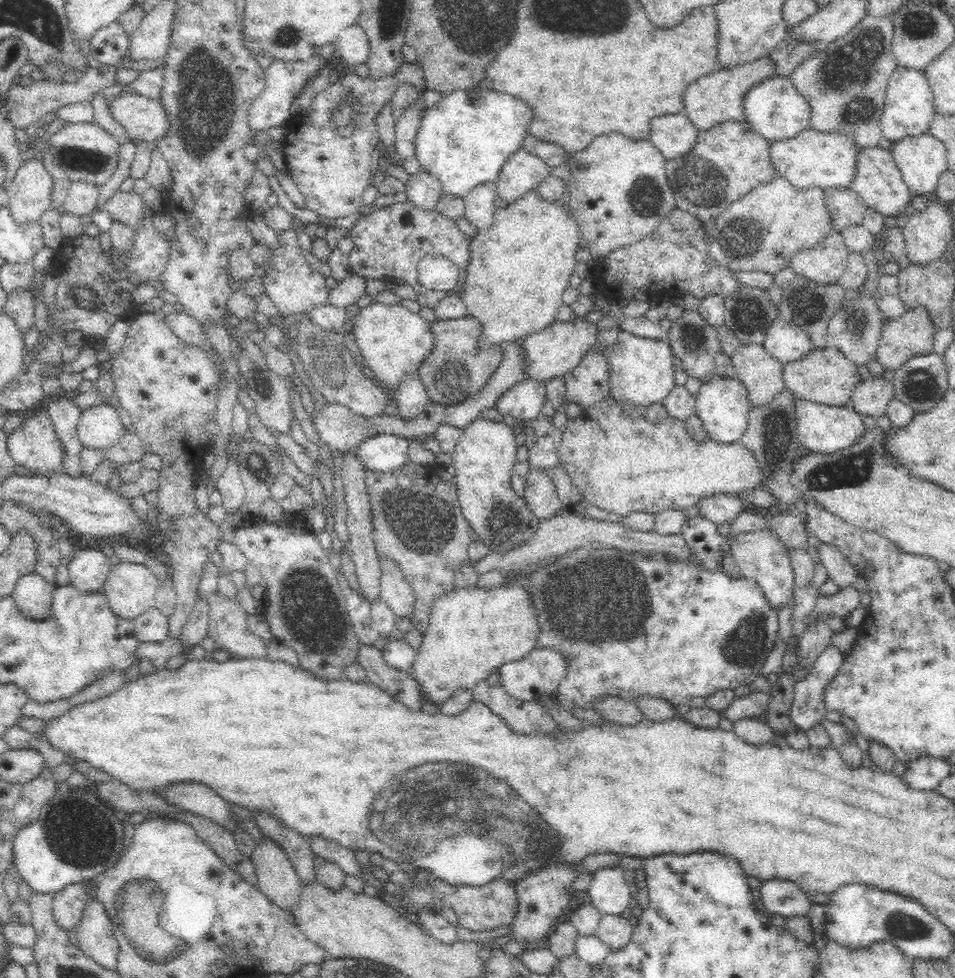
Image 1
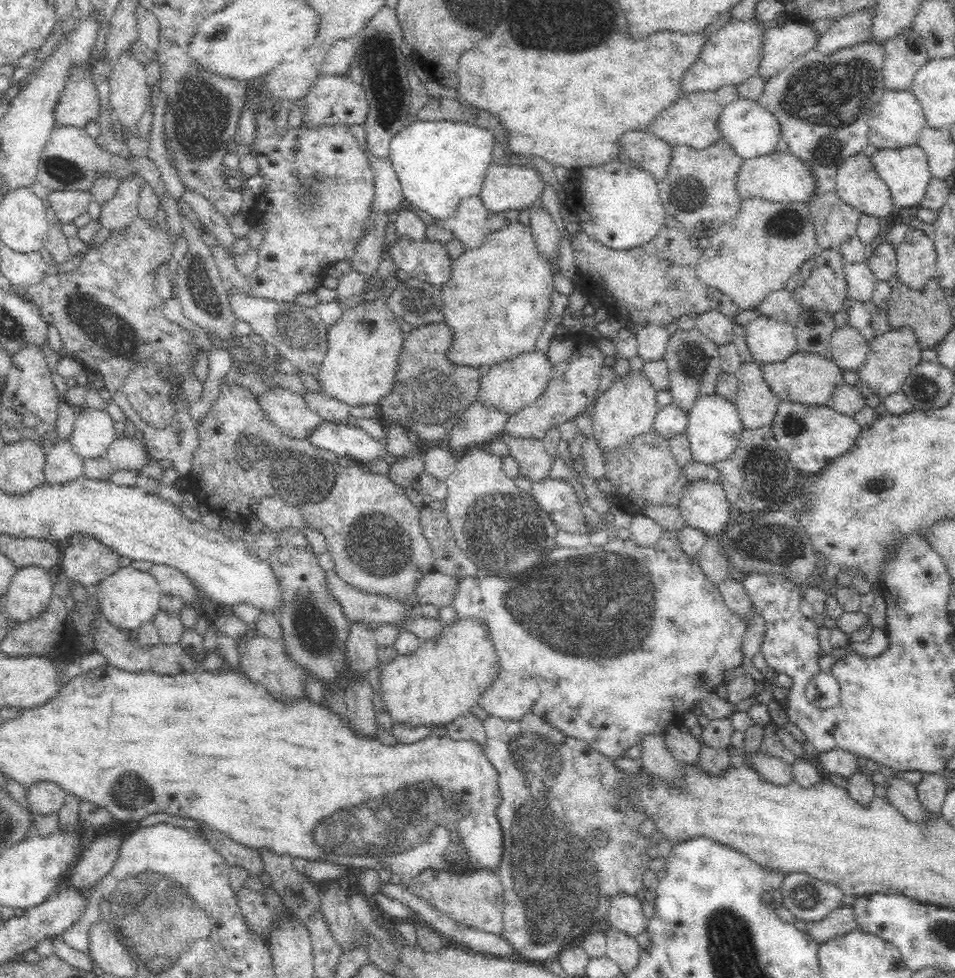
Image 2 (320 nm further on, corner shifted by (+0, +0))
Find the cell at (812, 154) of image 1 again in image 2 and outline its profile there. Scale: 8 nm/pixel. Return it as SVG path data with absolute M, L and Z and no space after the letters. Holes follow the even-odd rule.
M780 148L764 156L747 158L742 163L738 178L738 191L742 199L762 197L772 202L810 202L820 193L820 181L811 162L799 154Z

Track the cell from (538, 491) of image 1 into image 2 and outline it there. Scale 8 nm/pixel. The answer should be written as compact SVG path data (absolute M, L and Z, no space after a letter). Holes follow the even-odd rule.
M507 431L502 432L499 437L507 443L511 456L519 464L520 475L533 482L550 476L554 458L545 449L542 439L514 436Z

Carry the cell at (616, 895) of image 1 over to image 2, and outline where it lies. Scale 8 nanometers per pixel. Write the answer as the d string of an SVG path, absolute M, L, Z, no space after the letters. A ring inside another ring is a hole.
M623 890L608 898L605 918L609 925L635 937L646 927L641 902L635 894Z

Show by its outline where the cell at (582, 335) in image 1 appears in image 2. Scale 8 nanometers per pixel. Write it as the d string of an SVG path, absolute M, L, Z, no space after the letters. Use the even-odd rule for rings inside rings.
M535 347L534 350L520 352L514 358L484 368L477 398L492 406L505 408L508 412L516 412L540 398L554 378L554 371L555 364L547 350Z

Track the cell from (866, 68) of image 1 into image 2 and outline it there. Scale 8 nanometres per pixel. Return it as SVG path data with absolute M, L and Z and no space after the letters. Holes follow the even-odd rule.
M868 38L864 42L856 42L852 46L844 46L844 48L836 49L830 54L824 54L820 52L817 47L812 50L807 50L804 54L796 56L792 59L792 62L776 73L774 76L768 78L766 86L762 91L762 94L759 96L759 101L767 106L779 119L782 123L781 130L781 139L779 142L780 148L791 150L796 154L799 154L804 160L811 162L812 168L815 168L818 176L818 181L820 181L820 193L827 191L835 191L836 187L836 175L837 170L849 156L854 154L862 153L862 150L866 148L869 144L869 124L870 117L872 116L873 110L876 108L877 104L882 98L884 90L887 88L886 80L884 76L883 66L886 60L885 57L885 46L883 45L884 40L876 40L875 38Z

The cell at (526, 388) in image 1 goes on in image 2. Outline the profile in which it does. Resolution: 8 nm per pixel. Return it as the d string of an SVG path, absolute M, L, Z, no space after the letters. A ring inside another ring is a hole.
M474 399L449 432L449 447L457 454L474 445L489 443L505 431L512 412Z

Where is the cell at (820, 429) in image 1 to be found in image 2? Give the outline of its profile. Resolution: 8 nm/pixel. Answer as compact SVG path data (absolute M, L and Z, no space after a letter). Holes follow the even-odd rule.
M780 400L771 429L779 445L790 455L792 464L807 476L816 476L824 472L838 457L856 448L863 428L854 421L854 416L848 416L827 405Z

